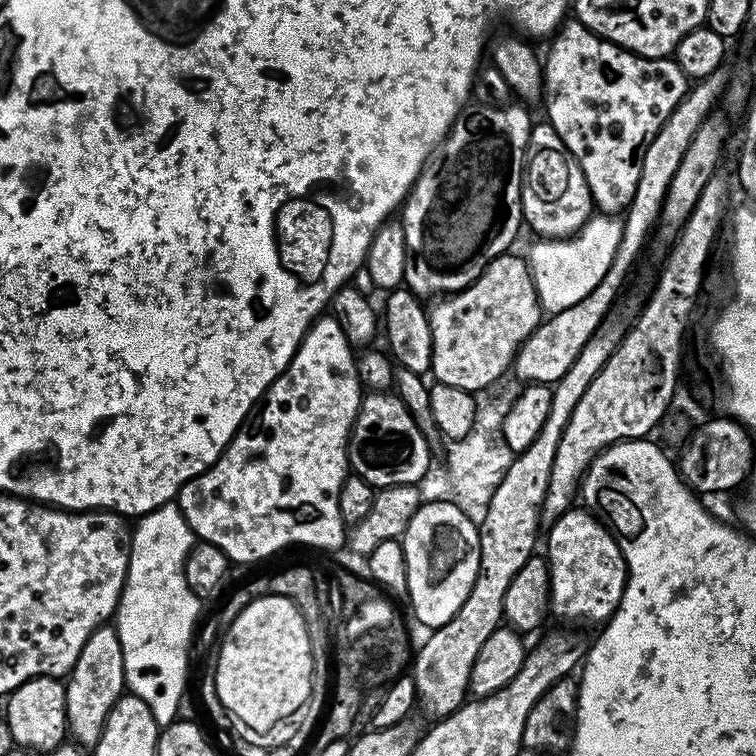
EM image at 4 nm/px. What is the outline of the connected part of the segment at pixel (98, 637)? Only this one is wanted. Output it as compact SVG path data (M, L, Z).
M105 622L95 628L86 638L86 646L82 646L82 654L78 654L78 662L74 662L72 671L64 684L64 718L67 731L77 745L94 746L104 732L104 724L108 720L110 710L125 695L124 663L122 648L116 629Z

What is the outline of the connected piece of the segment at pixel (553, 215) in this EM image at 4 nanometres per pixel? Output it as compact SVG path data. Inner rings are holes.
M536 122L532 125L520 198L524 201L527 227L540 232L536 234L544 238L567 238L583 228L593 215L594 201L590 186L584 181L574 154L568 152L562 138L558 138L558 130L554 130L550 123Z

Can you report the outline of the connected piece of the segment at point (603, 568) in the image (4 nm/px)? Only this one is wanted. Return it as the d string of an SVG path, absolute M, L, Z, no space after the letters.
M580 506L569 507L557 520L551 521L550 527L552 529L548 532L546 559L548 573L552 575L550 585L551 615L553 617L556 615L560 620L577 620L580 624L586 623L587 620L592 624L598 623L597 625L607 622L615 614L622 598L624 586L628 582L628 569L618 551L617 541L611 535L604 536L605 529Z

